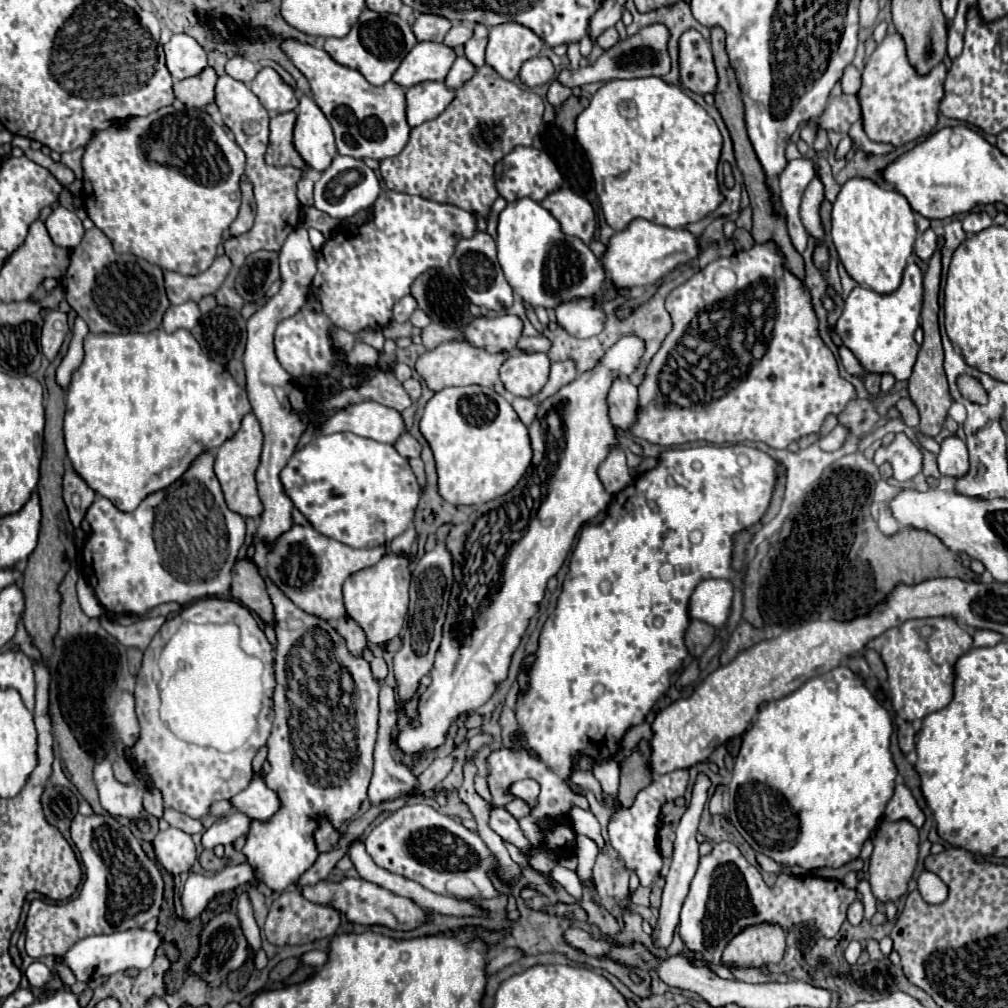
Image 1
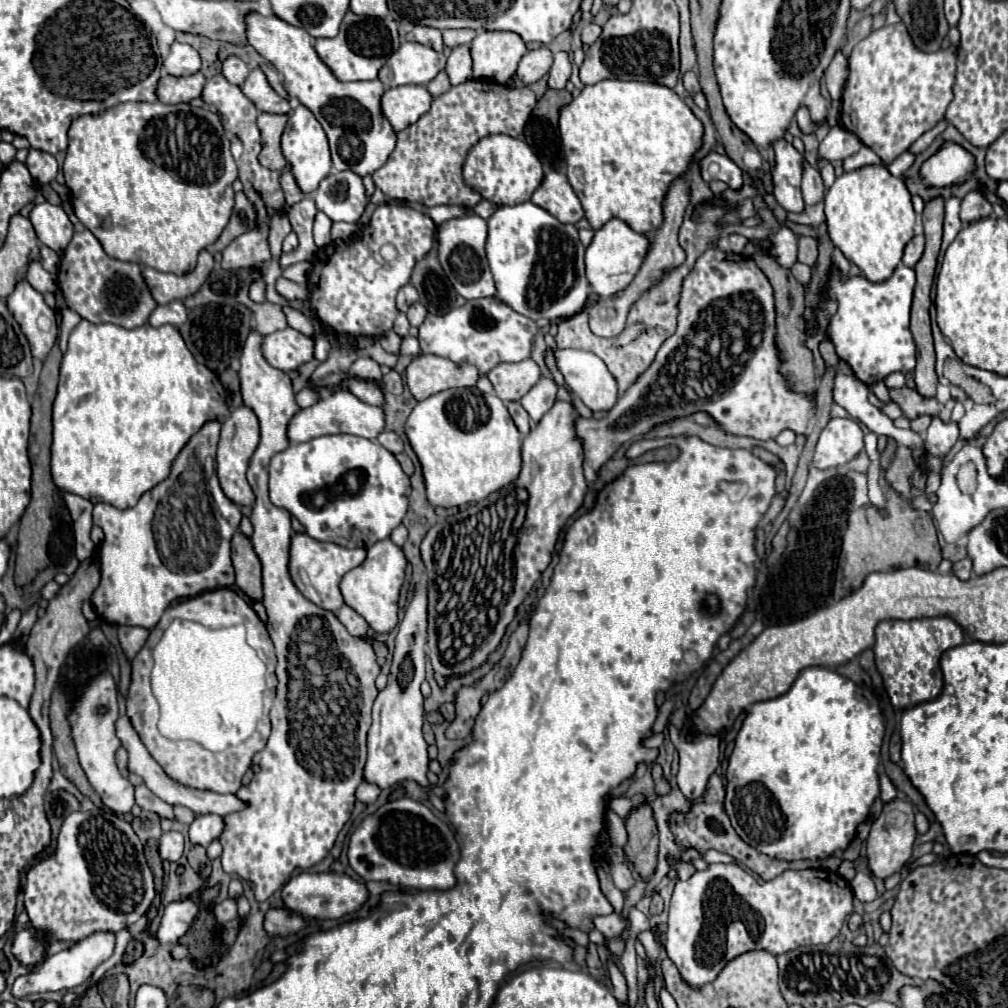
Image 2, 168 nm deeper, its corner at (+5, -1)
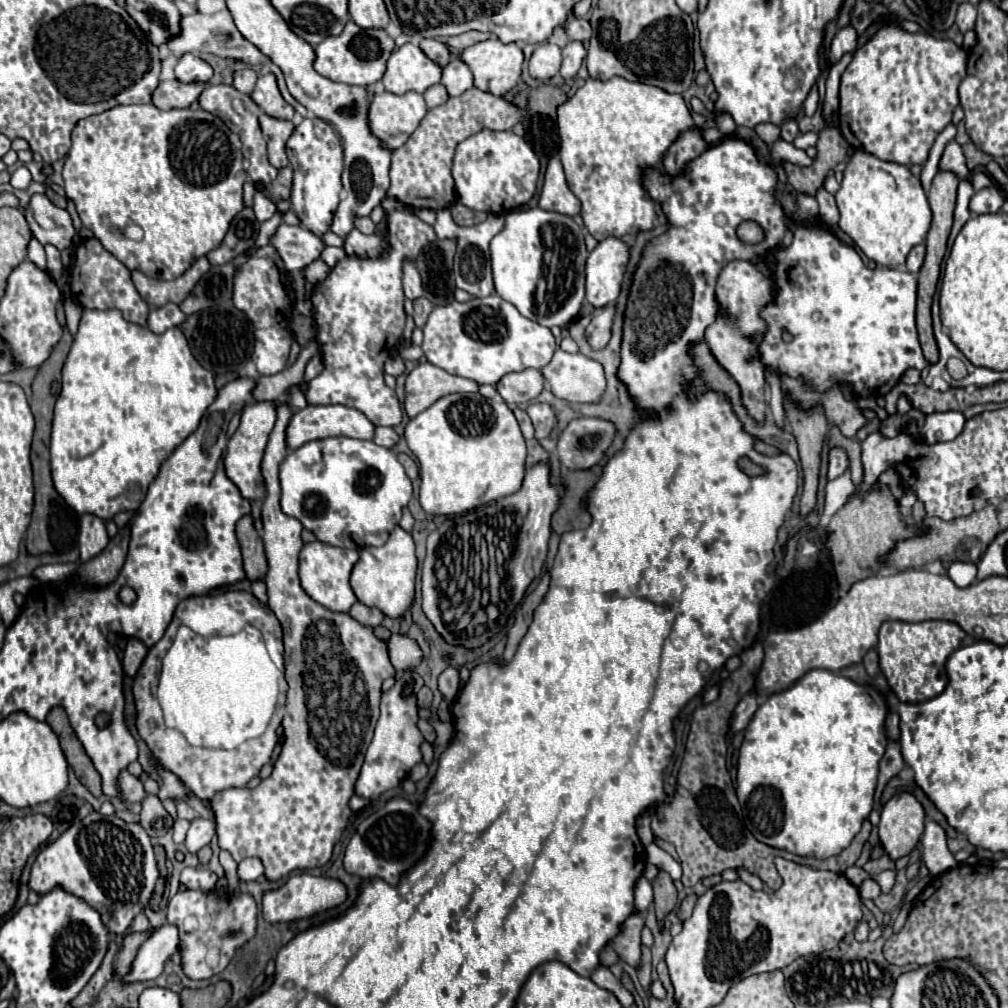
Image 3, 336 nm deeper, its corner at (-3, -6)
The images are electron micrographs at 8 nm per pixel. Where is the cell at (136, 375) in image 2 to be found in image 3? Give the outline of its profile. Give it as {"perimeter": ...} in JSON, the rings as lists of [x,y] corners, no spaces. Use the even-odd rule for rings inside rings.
{"perimeter":[[[84,310],[82,318],[80,318],[78,332],[76,332],[74,342],[72,342],[72,348],[70,348],[68,358],[66,358],[64,368],[62,368],[62,390],[60,390],[60,396],[56,398],[54,418],[52,418],[50,468],[52,468],[52,480],[54,480],[56,492],[64,498],[64,502],[76,514],[92,514],[92,516],[98,516],[102,520],[112,520],[118,512],[136,510],[142,504],[142,500],[146,498],[150,482],[154,480],[154,476],[158,476],[160,464],[166,460],[166,456],[170,456],[170,452],[178,444],[182,444],[182,440],[186,440],[186,436],[190,436],[190,432],[194,432],[198,428],[200,418],[206,412],[206,408],[214,402],[214,396],[216,396],[216,386],[214,386],[212,372],[202,368],[198,364],[198,360],[194,360],[194,356],[190,352],[190,346],[188,346],[182,330],[178,326],[176,328],[168,328],[164,334],[154,334],[146,326],[126,322],[122,318],[120,310],[104,310],[104,312],[100,312],[100,310]]]}

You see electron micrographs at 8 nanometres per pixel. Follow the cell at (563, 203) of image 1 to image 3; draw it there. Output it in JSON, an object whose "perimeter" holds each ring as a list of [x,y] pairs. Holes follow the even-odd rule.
{"perimeter":[[[556,156],[548,160],[538,206],[542,210],[554,210],[554,212],[568,214],[568,216],[576,216],[580,212],[580,200],[568,188],[562,164]]]}

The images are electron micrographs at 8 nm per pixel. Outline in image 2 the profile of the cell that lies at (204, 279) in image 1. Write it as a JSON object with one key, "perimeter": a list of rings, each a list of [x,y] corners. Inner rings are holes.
{"perimeter":[[[202,251],[198,257],[196,269],[182,277],[172,275],[172,273],[162,273],[150,267],[142,267],[142,273],[156,303],[166,305],[170,301],[176,301],[176,299],[184,301],[186,297],[194,295],[204,285],[204,281],[210,277],[212,269],[214,269],[214,257],[208,251]]]}

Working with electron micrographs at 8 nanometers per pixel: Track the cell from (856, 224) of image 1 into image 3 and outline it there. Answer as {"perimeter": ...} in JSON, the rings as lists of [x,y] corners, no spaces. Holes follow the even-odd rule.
{"perimeter":[[[854,150],[846,164],[836,204],[840,210],[840,230],[878,266],[902,268],[908,252],[922,244],[930,230],[932,210],[920,178],[904,164],[886,162],[862,150]]]}

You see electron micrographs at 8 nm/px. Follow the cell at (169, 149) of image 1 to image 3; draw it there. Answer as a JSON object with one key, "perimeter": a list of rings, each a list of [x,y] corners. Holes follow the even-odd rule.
{"perimeter":[[[142,104],[142,106],[114,106],[102,114],[96,116],[88,116],[84,120],[80,120],[72,132],[72,148],[68,152],[68,160],[64,162],[64,190],[66,196],[74,202],[76,212],[82,220],[82,224],[86,228],[92,230],[92,234],[100,240],[100,244],[114,254],[128,270],[138,270],[150,278],[160,278],[160,280],[174,280],[178,276],[182,276],[182,272],[186,272],[186,268],[190,268],[190,264],[194,264],[194,260],[198,260],[200,256],[204,256],[206,252],[218,248],[218,244],[222,242],[222,238],[228,232],[228,226],[232,222],[232,218],[244,208],[242,204],[242,186],[246,180],[246,172],[242,166],[242,142],[240,138],[214,114],[204,112],[204,110],[158,110],[154,104]],[[128,224],[138,224],[146,230],[146,236],[142,242],[134,242],[124,238],[122,228]]]}

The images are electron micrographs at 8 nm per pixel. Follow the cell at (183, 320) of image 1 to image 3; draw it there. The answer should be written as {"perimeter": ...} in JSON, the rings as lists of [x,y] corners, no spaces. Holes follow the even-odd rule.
{"perimeter":[[[164,304],[160,308],[150,310],[146,326],[152,332],[166,332],[168,328],[180,326],[184,320],[186,320],[186,316],[184,316],[184,312],[176,304]]]}

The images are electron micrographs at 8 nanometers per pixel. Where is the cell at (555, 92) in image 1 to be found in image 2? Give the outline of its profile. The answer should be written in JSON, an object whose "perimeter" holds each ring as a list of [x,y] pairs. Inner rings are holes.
{"perimeter":[[[556,53],[550,69],[550,77],[548,77],[548,89],[564,89],[568,79],[570,79],[568,53]]]}

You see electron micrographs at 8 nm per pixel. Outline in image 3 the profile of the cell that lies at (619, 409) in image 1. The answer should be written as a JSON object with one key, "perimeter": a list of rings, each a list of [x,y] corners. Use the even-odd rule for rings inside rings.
{"perimeter":[[[556,348],[552,362],[542,368],[542,376],[550,384],[552,394],[556,398],[562,398],[562,400],[568,400],[568,402],[594,402],[606,390],[606,378],[604,378],[602,366],[596,360],[582,356],[580,352],[568,354],[568,352]]]}

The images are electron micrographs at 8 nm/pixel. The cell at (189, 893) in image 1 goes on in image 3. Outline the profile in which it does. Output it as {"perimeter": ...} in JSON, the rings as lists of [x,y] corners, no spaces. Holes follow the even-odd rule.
{"perimeter":[[[164,924],[160,926],[152,938],[148,938],[132,966],[130,966],[130,972],[126,976],[120,978],[122,984],[130,984],[130,982],[146,982],[146,980],[154,980],[162,974],[164,970],[164,962],[178,950],[178,930],[170,924]]]}

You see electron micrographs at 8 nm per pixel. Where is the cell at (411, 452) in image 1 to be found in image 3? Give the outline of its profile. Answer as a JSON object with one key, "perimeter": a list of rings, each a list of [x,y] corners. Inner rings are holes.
{"perimeter":[[[378,426],[376,432],[374,432],[374,438],[372,438],[376,444],[384,446],[384,448],[392,448],[396,442],[398,442],[398,434],[392,430],[392,428],[384,428],[384,426]]]}

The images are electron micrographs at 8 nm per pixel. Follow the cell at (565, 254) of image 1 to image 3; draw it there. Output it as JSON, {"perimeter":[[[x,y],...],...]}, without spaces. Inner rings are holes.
{"perimeter":[[[542,208],[518,210],[506,216],[506,228],[498,232],[490,242],[492,252],[492,276],[494,288],[500,298],[514,304],[518,312],[546,328],[568,326],[580,312],[584,300],[584,266],[588,250],[584,246],[584,234],[580,226],[566,214],[546,212]]]}

